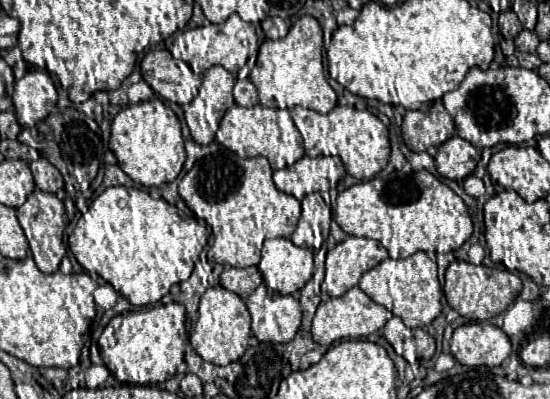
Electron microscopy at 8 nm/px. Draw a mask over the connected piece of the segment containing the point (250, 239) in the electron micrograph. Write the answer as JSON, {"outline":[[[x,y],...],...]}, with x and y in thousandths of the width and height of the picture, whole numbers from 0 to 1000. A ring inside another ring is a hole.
{"outline":[[[402,373],[391,388],[376,388],[362,398],[347,429],[325,454],[325,489],[340,509],[340,519],[384,564],[387,584],[387,614],[376,629],[380,659],[402,659],[402,664],[420,664],[420,669],[456,669],[471,659],[471,634],[478,599],[500,599],[500,594],[529,594],[529,584],[540,569],[540,554],[547,544],[547,509],[522,489],[504,479],[496,459],[496,424],[485,404],[485,393],[449,393],[435,398],[424,378]]]}

